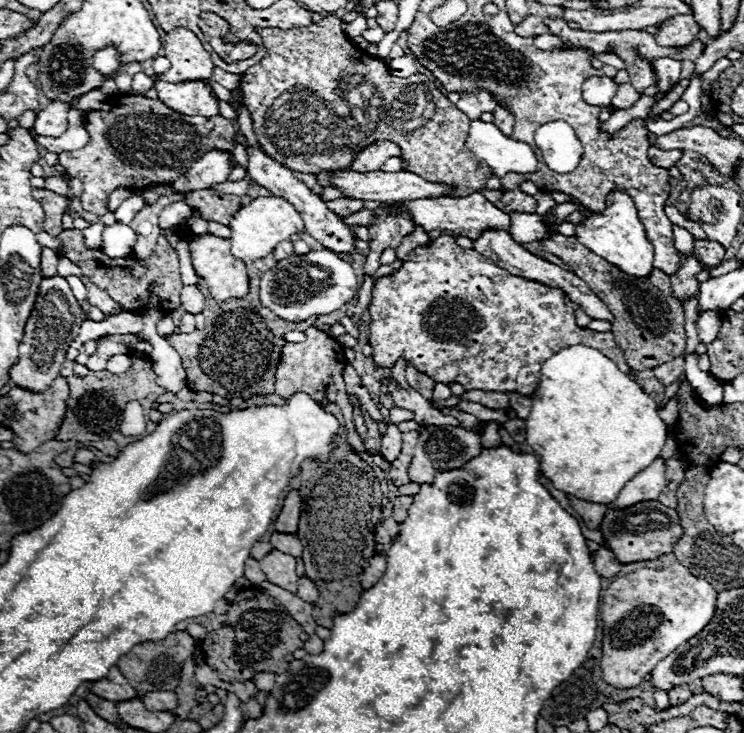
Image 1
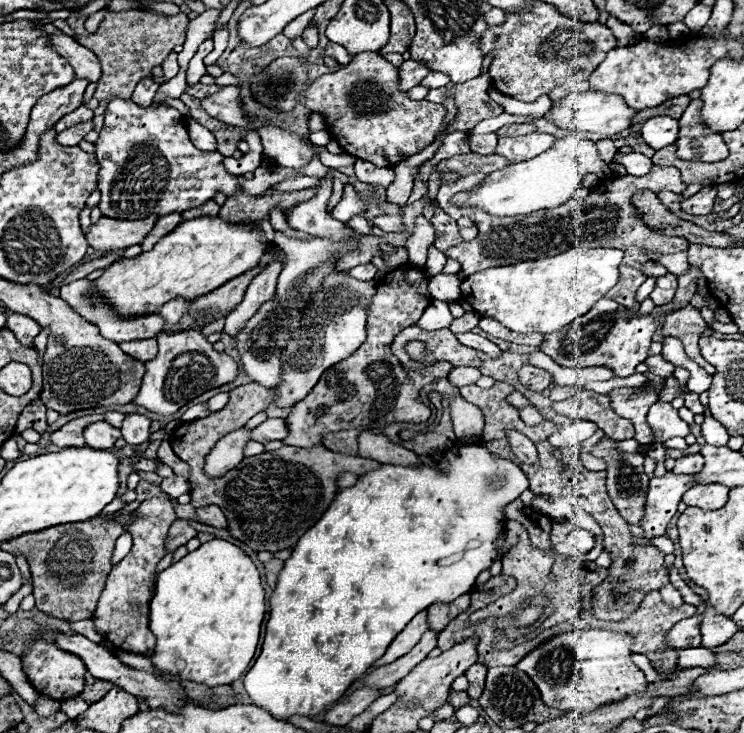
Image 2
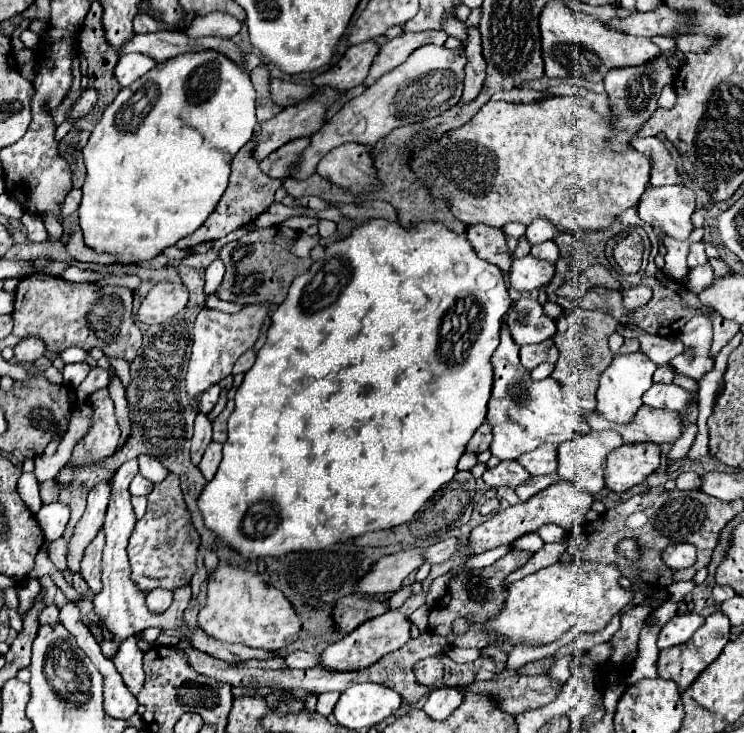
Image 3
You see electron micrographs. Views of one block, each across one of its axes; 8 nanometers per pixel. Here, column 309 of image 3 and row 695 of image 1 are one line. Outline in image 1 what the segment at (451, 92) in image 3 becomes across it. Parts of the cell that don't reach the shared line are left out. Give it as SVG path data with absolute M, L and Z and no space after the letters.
M148 692L142 702L150 710L162 710L162 712L174 712L178 706L178 696L174 692Z

